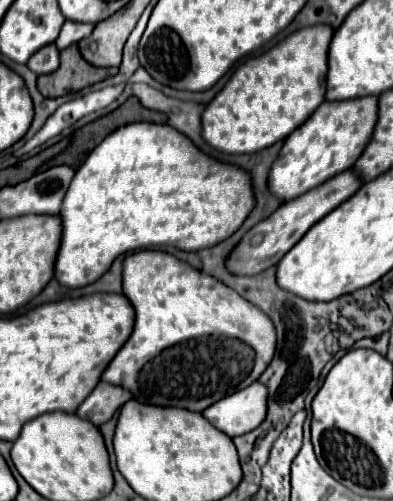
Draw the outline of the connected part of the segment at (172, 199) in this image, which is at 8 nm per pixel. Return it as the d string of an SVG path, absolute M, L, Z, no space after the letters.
M126 124L106 136L90 152L66 192L60 212L64 234L54 278L64 286L80 288L96 282L108 272L112 262L126 252L160 248L166 244L180 250L198 252L222 242L224 238L230 238L242 226L244 218L248 218L254 206L256 198L252 192L252 178L244 168L206 156L190 138L168 124Z

